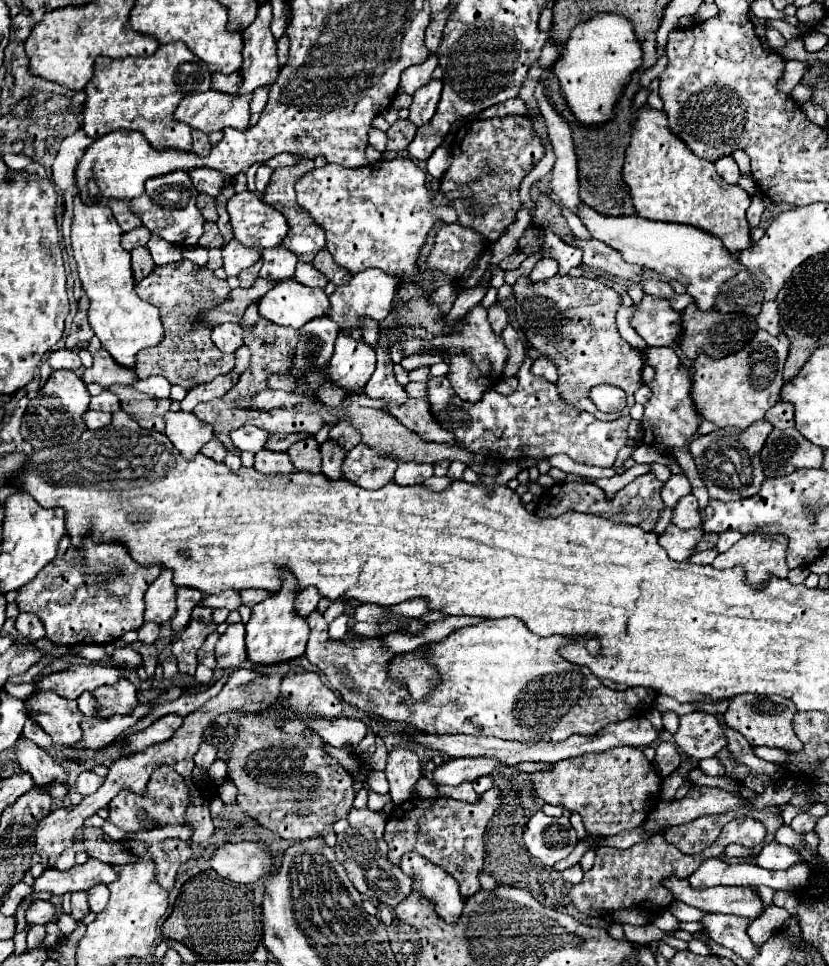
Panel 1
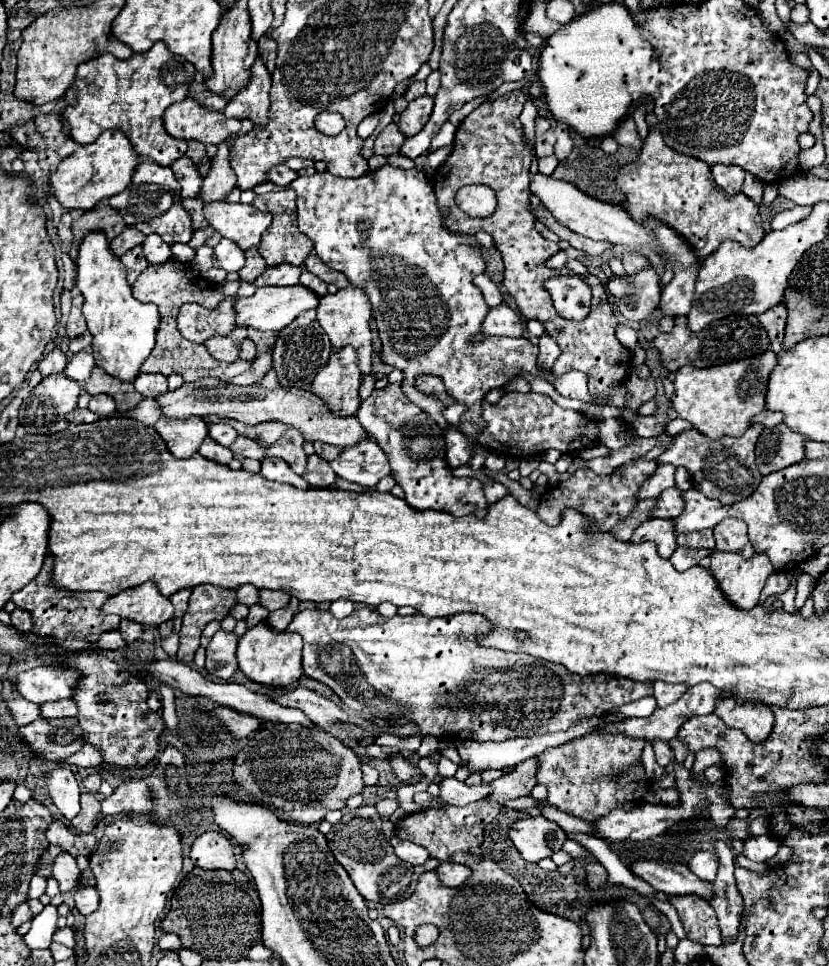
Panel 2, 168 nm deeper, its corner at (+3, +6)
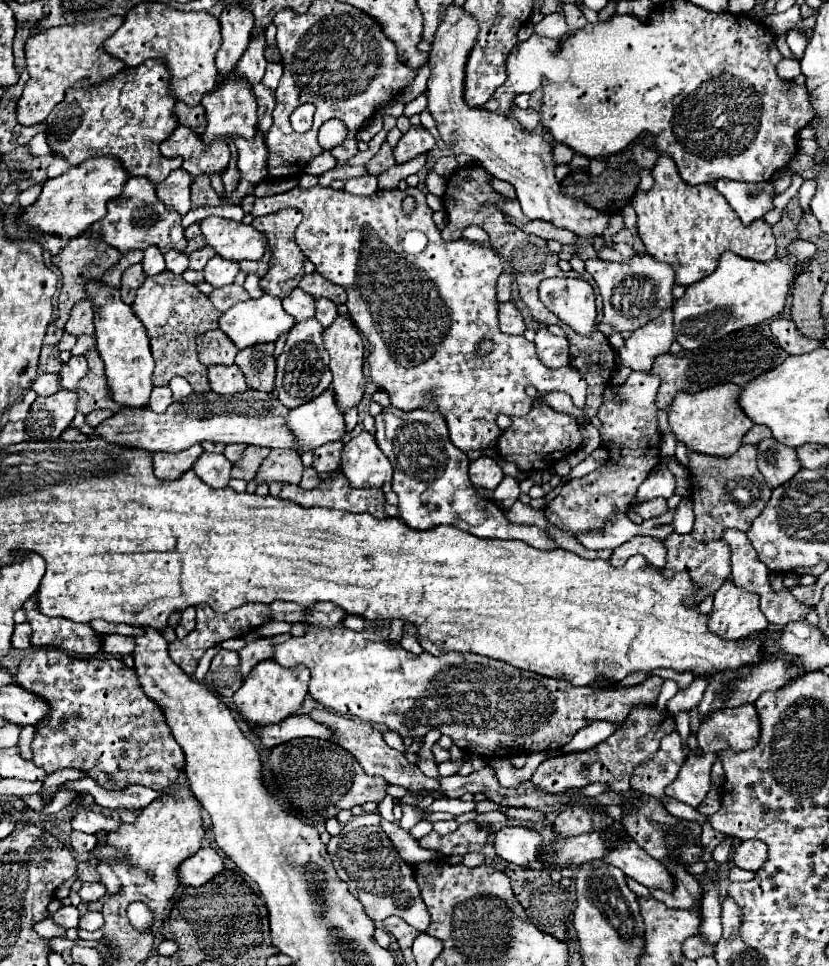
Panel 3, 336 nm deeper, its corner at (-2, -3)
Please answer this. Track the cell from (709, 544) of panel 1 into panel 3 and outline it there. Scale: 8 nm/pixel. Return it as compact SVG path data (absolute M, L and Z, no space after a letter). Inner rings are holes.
M740 446L740 450L730 458L716 458L706 454L688 452L690 476L692 476L692 502L696 522L692 536L700 542L720 540L722 532L736 528L748 532L750 524L764 510L770 500L772 490L766 486L764 476L756 466L756 446Z

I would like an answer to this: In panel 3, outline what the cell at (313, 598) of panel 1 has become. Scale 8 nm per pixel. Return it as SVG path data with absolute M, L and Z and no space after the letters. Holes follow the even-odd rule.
M258 638L250 644L246 644L238 654L240 654L240 672L246 678L250 674L250 670L254 668L254 664L272 658L272 642L270 642L270 638Z

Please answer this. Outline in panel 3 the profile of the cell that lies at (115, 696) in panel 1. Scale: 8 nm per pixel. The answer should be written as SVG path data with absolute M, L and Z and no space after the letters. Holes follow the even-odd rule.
M40 648L24 656L14 684L40 696L48 704L48 714L36 722L36 736L32 740L34 764L46 774L76 768L110 790L122 790L130 784L164 790L178 780L184 768L184 752L164 722L160 708L142 692L136 670L128 668L120 658L70 658L60 650Z

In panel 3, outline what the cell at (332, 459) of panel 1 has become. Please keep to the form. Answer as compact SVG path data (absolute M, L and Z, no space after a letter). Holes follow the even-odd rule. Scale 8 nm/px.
M306 468L298 486L304 488L304 490L312 490L312 488L318 486L318 482L320 482L320 480L318 480L318 472L316 472L314 468Z

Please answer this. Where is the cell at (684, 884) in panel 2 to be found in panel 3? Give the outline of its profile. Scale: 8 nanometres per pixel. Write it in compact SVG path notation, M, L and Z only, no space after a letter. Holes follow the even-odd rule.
M632 838L622 840L622 844L614 844L614 848L610 848L610 856L606 858L606 862L620 868L626 876L634 878L646 888L660 888L666 892L674 888L674 878L670 878L664 864L642 852L642 848L634 844Z

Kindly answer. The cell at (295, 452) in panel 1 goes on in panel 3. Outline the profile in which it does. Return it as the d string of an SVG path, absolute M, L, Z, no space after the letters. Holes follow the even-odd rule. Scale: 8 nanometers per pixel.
M270 450L262 466L256 474L256 484L270 484L270 482L284 482L284 484L298 484L302 478L302 460L294 450Z

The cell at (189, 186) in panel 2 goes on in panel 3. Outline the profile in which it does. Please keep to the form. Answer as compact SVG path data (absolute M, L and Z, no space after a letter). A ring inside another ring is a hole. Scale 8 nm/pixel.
M174 170L164 182L156 186L156 196L170 204L180 216L184 216L190 210L190 174L180 170Z

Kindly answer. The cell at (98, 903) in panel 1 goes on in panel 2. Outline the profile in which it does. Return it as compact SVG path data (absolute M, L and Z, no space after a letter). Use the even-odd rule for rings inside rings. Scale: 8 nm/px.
M79 887L75 891L75 905L81 915L89 915L99 907L99 891L95 887Z

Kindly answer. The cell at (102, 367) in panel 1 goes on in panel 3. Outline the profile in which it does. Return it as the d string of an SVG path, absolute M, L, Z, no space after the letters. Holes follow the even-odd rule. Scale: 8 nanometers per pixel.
M72 356L66 364L62 364L62 370L60 370L60 386L64 390L74 390L78 380L88 372L88 364L86 364L86 358L84 356Z

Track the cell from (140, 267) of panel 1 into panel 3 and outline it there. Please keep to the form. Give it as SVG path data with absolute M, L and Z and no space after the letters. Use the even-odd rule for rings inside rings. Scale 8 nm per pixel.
M132 264L124 274L122 274L122 288L120 288L120 294L122 294L122 300L126 304L132 304L134 298L136 298L136 290L138 286L146 280L144 272L142 272L142 264Z

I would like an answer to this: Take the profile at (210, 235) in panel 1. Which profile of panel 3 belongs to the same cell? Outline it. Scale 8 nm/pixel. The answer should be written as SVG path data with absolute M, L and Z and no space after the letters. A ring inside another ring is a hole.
M204 246L202 250L192 252L192 254L190 254L190 268L192 268L192 270L202 270L212 256L214 256L214 252L212 252L210 246Z

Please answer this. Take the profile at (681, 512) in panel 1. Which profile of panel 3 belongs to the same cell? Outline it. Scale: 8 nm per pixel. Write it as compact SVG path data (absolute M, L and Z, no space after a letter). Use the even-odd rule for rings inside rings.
M654 498L654 500L646 500L646 502L640 502L640 504L630 504L630 508L626 508L626 512L636 512L640 514L644 520L648 518L654 518L654 516L660 516L664 514L668 508L666 508L666 500L664 498Z

